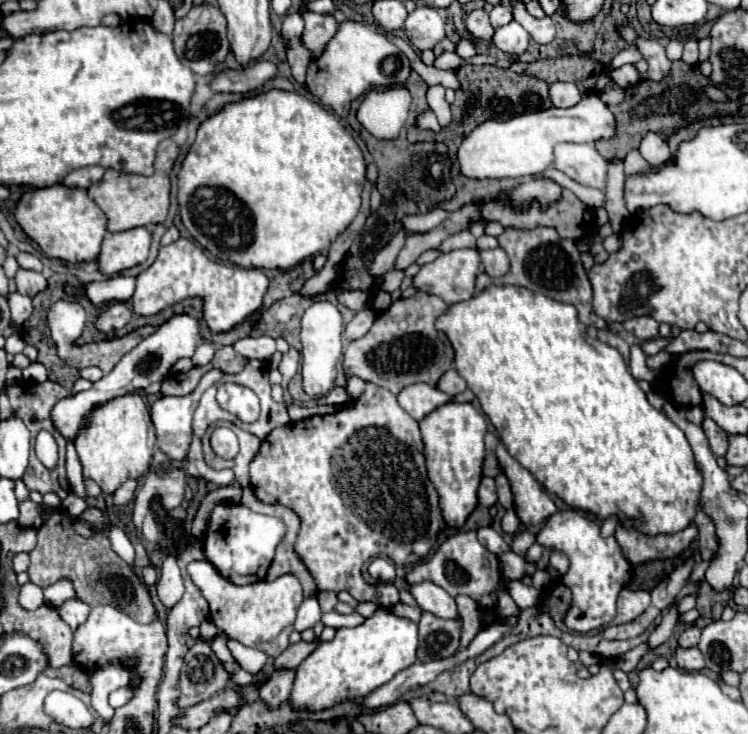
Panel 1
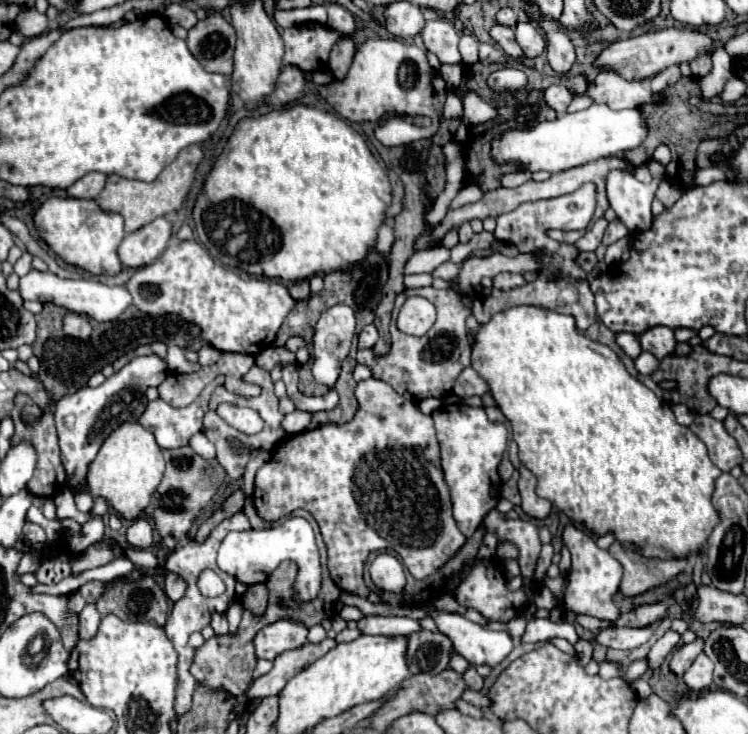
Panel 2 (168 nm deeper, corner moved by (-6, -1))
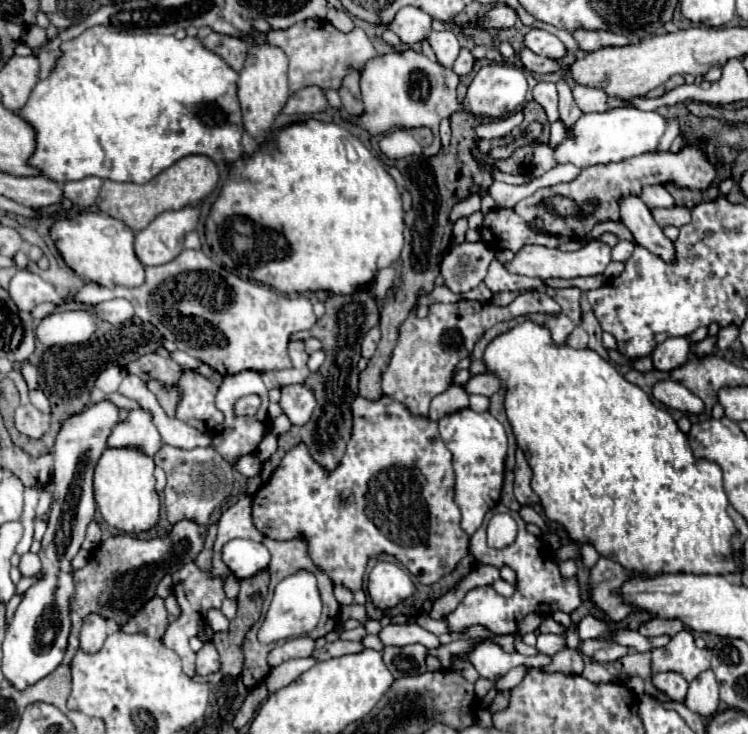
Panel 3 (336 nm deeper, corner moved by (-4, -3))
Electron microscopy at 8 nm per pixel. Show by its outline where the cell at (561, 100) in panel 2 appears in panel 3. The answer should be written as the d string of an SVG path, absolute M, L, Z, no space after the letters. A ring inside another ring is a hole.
M539 81L539 83L533 87L533 99L545 109L545 113L549 115L550 123L559 119L558 92L555 83Z

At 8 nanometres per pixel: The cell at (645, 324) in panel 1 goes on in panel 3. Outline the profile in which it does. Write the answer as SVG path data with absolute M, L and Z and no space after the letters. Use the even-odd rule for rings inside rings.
M671 337L655 347L651 353L653 365L657 371L673 371L687 363L689 359L689 339L685 337Z

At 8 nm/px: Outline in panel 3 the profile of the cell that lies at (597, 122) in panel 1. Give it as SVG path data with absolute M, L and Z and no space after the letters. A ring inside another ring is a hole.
M617 107L605 113L587 113L577 121L573 129L573 137L567 137L557 149L551 149L549 145L535 147L533 175L541 177L549 169L561 163L573 163L583 169L597 163L617 163L621 159L657 151L665 127L667 127L667 119L661 117L657 111L641 111L637 107Z

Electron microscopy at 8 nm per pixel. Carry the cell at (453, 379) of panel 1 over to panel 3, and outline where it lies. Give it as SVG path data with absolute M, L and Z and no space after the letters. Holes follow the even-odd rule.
M483 373L483 375L475 375L469 379L469 383L465 385L465 391L471 393L479 393L479 395L487 395L491 397L493 393L497 393L501 387L501 381L497 379L497 375L493 373Z

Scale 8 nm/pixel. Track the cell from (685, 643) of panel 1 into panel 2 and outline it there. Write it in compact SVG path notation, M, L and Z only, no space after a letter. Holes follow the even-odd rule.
M697 637L697 639L691 641L691 643L681 645L681 647L675 651L673 659L671 659L671 665L669 665L671 671L681 677L681 675L689 669L689 665L693 663L693 659L703 651L703 645L705 645L705 641L703 641L701 637Z

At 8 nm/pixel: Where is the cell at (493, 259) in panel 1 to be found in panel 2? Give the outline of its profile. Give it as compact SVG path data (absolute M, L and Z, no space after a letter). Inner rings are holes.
M499 273L493 277L493 287L495 289L513 289L513 287L521 287L525 283L525 279L519 273Z

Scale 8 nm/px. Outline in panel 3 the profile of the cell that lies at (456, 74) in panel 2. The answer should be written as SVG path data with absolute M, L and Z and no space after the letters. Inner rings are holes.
M463 47L461 53L459 53L459 57L457 57L457 61L455 61L455 65L453 65L453 71L457 75L467 75L467 73L471 73L473 65L475 65L475 57L471 55L469 49Z

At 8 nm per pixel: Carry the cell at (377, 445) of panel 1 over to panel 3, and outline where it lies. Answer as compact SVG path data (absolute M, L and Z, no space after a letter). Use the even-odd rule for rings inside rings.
M357 397L351 407L353 433L339 467L327 473L311 459L303 443L293 447L269 483L261 485L253 495L253 523L265 537L275 541L303 535L309 543L309 557L329 575L333 585L343 585L351 591L361 589L367 561L379 553L393 555L419 583L433 585L469 553L469 535L461 529L461 511L455 503L451 451L445 447L435 421L409 413L403 403L391 397L381 397L379 401Z

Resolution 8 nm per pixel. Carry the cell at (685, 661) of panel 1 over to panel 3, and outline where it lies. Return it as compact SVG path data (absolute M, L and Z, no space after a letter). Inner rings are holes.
M703 671L693 683L689 683L685 705L703 717L713 717L719 707L719 687L713 671Z

